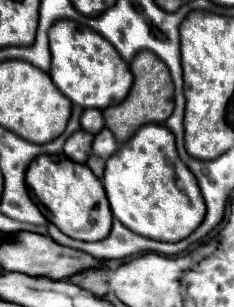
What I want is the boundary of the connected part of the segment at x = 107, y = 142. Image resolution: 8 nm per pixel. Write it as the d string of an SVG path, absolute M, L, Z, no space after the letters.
M103 128L97 136L95 136L95 140L93 140L93 152L97 154L97 156L101 156L103 160L107 160L109 156L113 156L115 152L117 152L117 142L115 142L115 138L113 138L113 134L107 130L107 128Z

